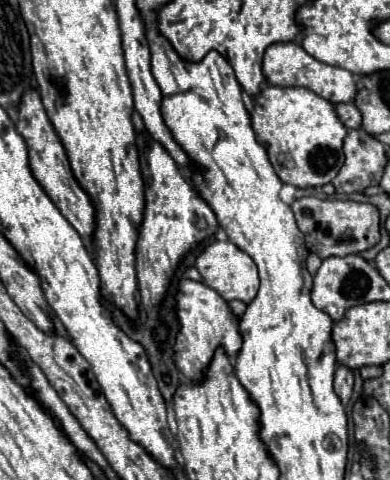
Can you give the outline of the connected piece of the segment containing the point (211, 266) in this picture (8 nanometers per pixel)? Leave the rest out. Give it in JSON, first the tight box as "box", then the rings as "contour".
{"box":[195,240,259,304],"contour":[[[215,240],[209,246],[205,246],[203,252],[197,256],[195,266],[201,272],[203,282],[209,288],[213,288],[217,294],[221,294],[221,298],[225,298],[227,302],[241,300],[241,302],[249,304],[259,290],[259,276],[257,276],[255,262],[229,240],[223,240],[223,242]]]}

